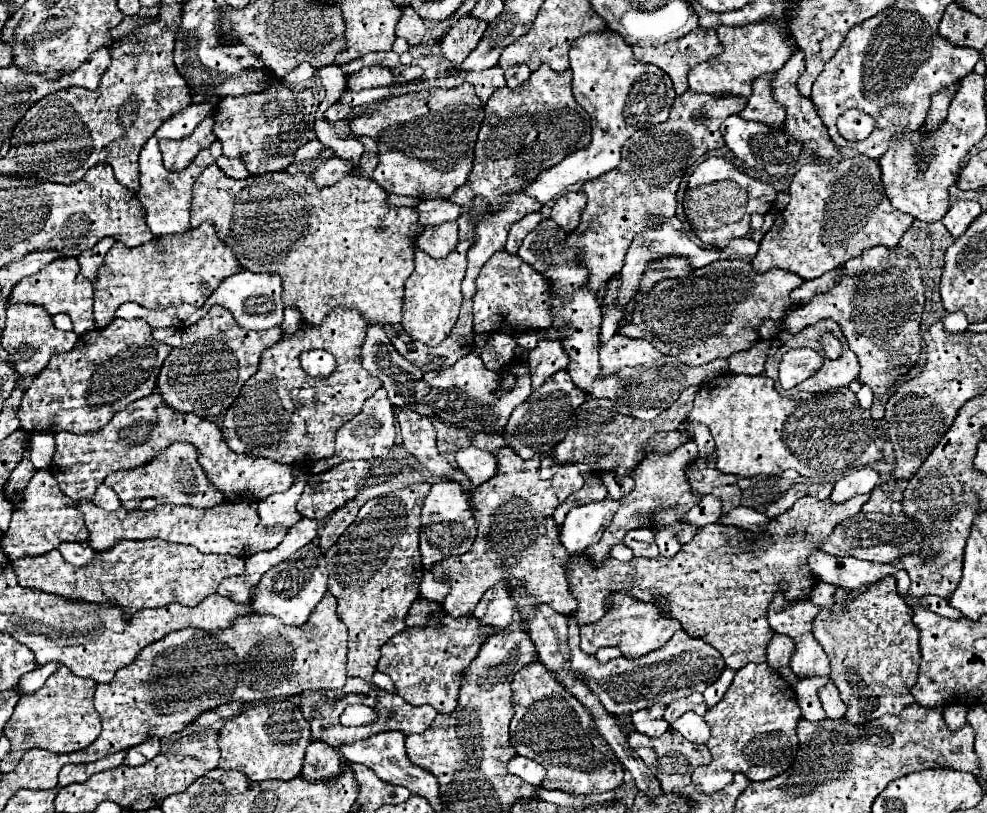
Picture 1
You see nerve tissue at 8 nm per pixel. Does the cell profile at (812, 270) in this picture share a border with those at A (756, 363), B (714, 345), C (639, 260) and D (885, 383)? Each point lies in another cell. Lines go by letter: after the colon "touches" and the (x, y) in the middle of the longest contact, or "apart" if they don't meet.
A: apart
B: touches (776, 268)
C: touches (757, 251)
D: touches (867, 249)

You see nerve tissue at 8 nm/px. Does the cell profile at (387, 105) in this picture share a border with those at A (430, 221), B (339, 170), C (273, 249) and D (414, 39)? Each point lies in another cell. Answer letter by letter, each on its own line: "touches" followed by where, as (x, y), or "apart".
A: touches (434, 197)
B: apart
C: touches (379, 185)
D: apart

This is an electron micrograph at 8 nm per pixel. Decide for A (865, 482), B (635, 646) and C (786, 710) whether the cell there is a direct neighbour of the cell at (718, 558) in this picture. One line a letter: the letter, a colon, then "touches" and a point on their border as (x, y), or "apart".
A: touches (847, 499)
B: touches (640, 601)
C: touches (749, 663)

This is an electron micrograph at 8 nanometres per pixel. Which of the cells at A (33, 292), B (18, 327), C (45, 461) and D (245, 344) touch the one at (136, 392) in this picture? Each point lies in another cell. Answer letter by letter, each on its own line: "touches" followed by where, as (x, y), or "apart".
A: touches (86, 332)
B: touches (55, 355)
C: touches (44, 431)
D: touches (160, 370)

